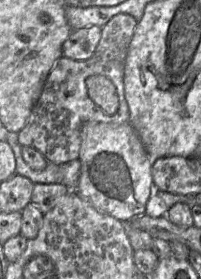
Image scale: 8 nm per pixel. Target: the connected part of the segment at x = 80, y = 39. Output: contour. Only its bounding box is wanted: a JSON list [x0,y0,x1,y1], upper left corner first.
[63,26,102,61]

